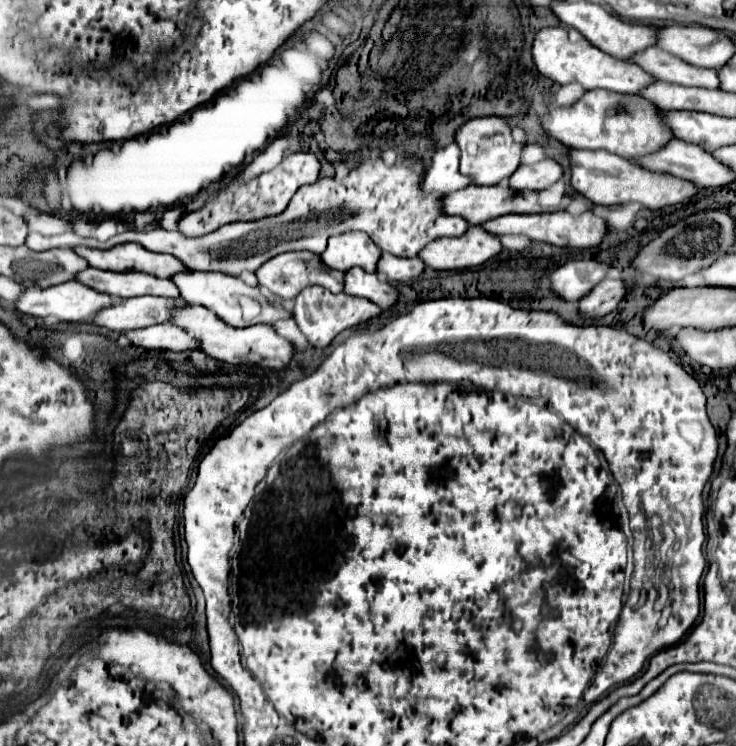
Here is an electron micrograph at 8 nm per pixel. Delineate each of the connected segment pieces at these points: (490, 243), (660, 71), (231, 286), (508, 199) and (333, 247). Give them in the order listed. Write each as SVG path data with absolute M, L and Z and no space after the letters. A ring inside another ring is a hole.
M471 226L463 236L431 242L417 256L433 270L465 270L479 266L501 252L501 244L479 226Z
M645 48L643 52L633 54L625 62L641 66L647 74L651 74L655 80L671 82L671 84L683 84L683 86L703 86L703 88L717 88L719 82L715 78L715 70L703 70L689 66L687 62L679 60L677 56L669 56L669 52L663 52L659 48Z
M177 272L171 276L171 282L179 288L179 294L189 304L199 304L215 312L225 324L235 328L245 328L253 324L273 324L281 318L289 318L287 310L271 306L259 292L259 288L251 288L243 284L235 276L223 276L221 272Z
M475 184L451 192L441 200L441 212L447 216L463 216L469 224L481 224L485 220L493 220L497 216L505 214L533 214L533 212L543 212L543 208L537 204L537 192L525 192L523 196L515 196L515 192L507 192L507 184L497 184L497 186L487 186L479 188Z
M345 232L331 236L327 250L321 254L323 264L333 270L351 270L359 266L367 272L375 272L375 264L381 256L381 250L371 242L365 232Z

